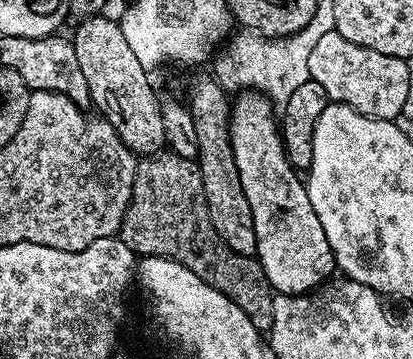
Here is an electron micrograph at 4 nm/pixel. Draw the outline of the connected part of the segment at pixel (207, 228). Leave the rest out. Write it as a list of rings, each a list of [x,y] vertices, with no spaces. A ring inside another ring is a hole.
[[[162,151],[138,160],[137,178],[119,236],[135,255],[166,257],[187,267],[187,271],[195,271],[199,279],[238,305],[263,335],[273,326],[275,291],[256,257],[239,255],[219,239],[207,211],[203,179],[194,158]]]

